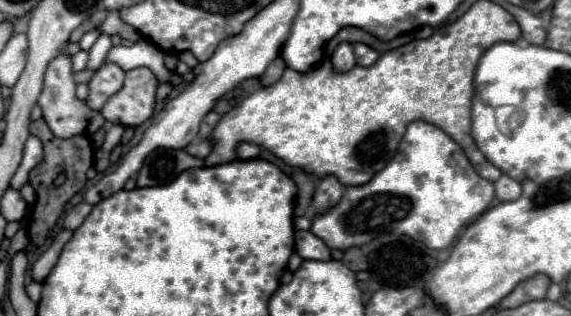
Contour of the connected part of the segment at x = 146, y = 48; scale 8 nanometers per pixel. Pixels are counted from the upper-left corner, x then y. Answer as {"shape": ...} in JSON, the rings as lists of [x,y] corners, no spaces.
{"shape":[[[138,40],[132,46],[112,46],[110,52],[106,54],[104,64],[108,64],[108,62],[118,64],[124,71],[139,66],[148,66],[160,82],[180,84],[180,76],[170,72],[164,66],[164,52],[148,40]]]}

